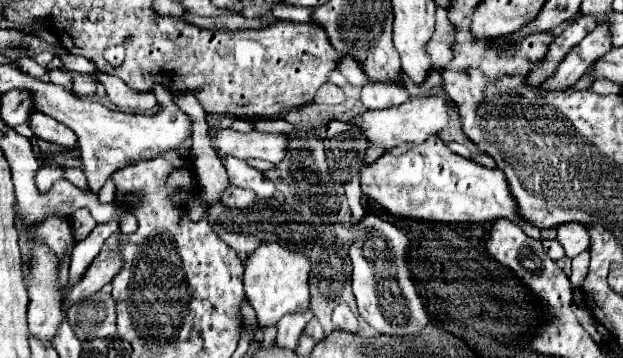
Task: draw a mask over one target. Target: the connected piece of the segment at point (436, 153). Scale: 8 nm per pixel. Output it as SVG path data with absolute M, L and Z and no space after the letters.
M432 136L420 146L408 144L384 152L378 160L360 170L360 186L368 198L398 218L480 224L508 218L512 222L522 222L504 172L454 154L440 136Z

